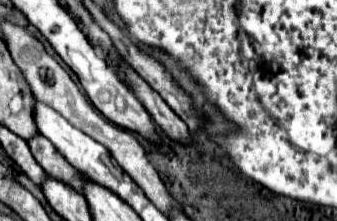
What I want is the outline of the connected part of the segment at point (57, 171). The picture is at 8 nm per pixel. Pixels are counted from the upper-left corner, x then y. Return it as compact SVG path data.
M37 133L35 137L31 137L29 141L31 153L37 159L37 163L53 177L61 179L63 183L71 185L75 191L81 191L81 181L77 179L75 169L67 163L67 159L53 147L53 143L49 143L49 139L45 139L45 135Z

